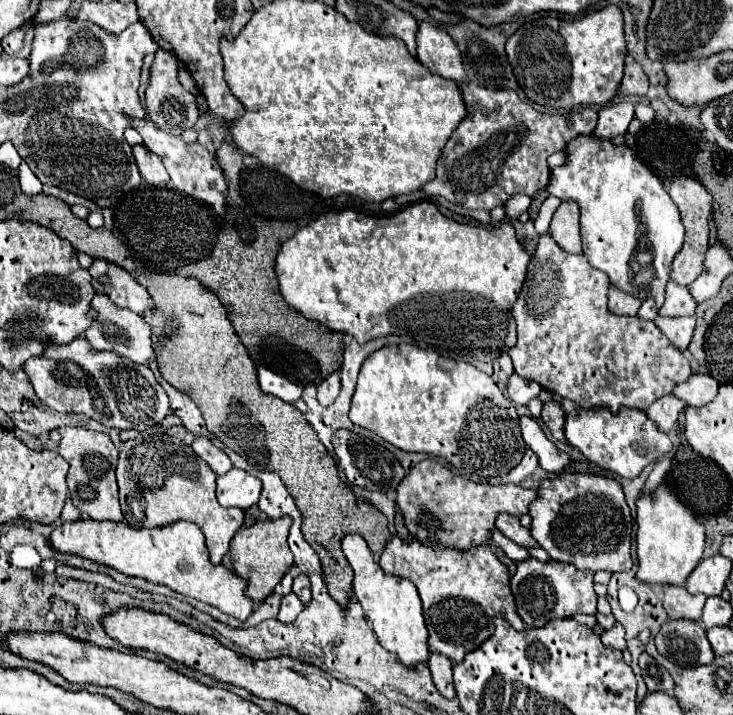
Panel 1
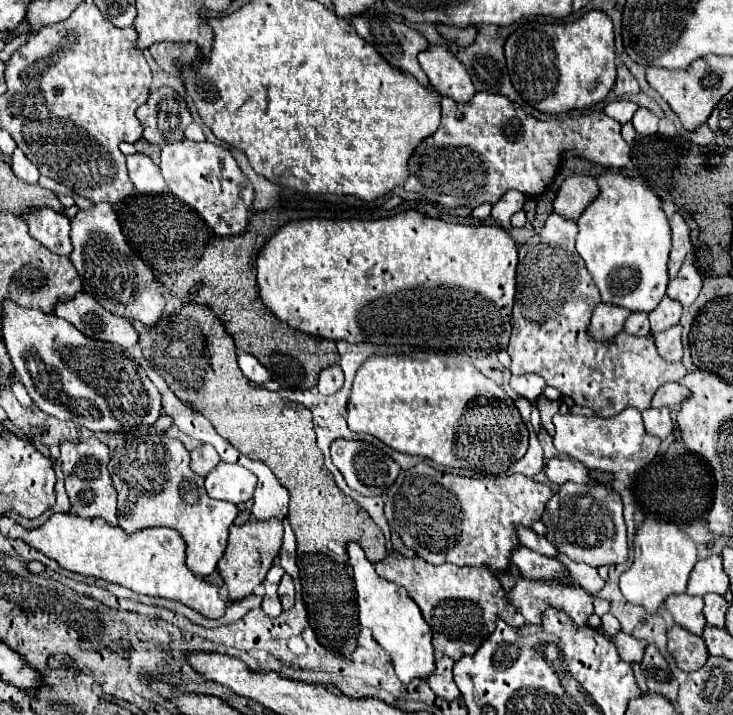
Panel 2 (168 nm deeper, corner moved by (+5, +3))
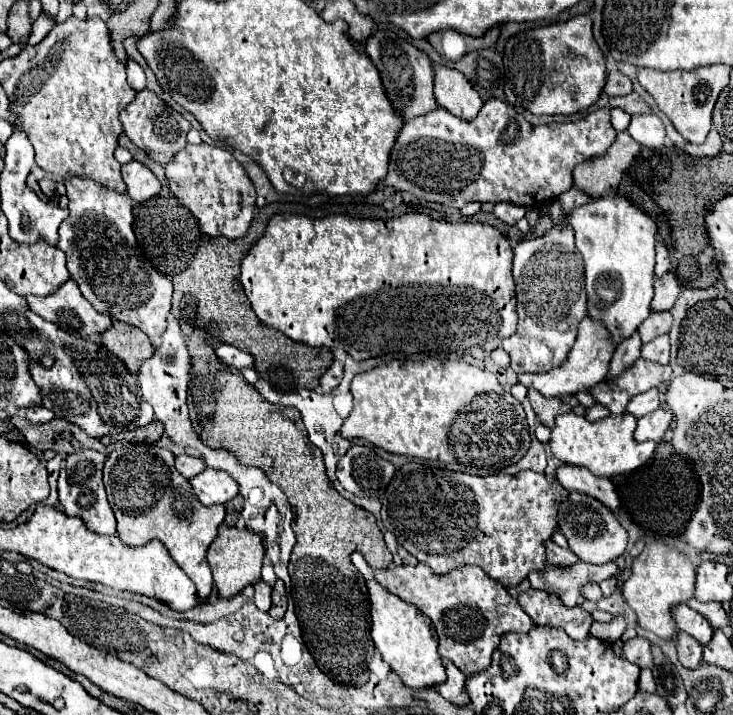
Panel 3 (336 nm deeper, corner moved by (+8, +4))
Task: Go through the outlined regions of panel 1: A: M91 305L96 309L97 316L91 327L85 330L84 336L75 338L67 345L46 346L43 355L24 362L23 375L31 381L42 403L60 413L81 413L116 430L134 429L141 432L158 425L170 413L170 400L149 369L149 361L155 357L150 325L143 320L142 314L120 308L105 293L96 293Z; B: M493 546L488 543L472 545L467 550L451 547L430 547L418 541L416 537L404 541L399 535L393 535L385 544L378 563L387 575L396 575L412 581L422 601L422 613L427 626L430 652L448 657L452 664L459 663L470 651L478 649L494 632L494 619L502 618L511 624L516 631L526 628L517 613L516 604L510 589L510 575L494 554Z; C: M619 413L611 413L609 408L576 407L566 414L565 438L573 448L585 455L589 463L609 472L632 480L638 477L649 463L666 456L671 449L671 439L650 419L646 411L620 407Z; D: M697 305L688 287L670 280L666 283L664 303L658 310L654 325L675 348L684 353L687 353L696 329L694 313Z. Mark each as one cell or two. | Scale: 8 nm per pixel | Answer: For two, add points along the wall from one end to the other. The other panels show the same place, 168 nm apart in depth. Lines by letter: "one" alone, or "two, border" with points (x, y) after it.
A: two, border (83, 337), (95, 349), (111, 350), (134, 362), (147, 364)
B: one
C: one
D: two, border (693, 314), (675, 316), (658, 316)

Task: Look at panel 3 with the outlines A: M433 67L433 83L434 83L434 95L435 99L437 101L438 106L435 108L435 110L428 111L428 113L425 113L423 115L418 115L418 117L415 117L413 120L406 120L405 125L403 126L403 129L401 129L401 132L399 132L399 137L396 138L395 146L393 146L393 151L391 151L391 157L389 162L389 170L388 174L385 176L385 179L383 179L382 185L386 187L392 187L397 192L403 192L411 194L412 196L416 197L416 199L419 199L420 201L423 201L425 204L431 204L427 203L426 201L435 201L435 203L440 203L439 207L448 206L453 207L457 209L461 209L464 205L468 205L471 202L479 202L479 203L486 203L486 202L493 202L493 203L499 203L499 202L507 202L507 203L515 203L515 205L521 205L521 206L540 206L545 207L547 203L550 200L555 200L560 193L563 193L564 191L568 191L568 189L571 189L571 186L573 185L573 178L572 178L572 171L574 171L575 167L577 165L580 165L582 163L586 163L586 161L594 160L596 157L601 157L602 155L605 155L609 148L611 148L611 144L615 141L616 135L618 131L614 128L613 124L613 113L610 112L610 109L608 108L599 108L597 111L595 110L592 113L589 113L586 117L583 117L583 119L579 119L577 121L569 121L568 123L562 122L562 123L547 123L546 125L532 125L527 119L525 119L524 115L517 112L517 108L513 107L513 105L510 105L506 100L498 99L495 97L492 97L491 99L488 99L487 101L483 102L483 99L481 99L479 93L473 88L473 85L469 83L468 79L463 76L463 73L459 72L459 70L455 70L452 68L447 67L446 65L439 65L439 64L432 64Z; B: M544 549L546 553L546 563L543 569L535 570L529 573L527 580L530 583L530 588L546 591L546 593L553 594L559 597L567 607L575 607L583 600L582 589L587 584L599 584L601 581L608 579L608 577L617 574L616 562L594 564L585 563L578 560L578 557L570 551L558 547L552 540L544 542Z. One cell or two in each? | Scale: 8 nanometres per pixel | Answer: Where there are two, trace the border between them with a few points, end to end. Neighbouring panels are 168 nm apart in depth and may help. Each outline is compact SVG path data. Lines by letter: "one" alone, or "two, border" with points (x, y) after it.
A: two, border (483, 102), (471, 120), (462, 119), (443, 106), (438, 106)
B: two, border (577, 560), (570, 565), (564, 566), (550, 561), (546, 562)

